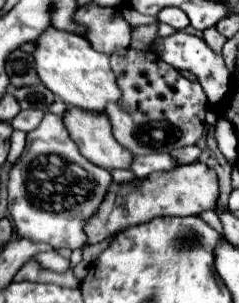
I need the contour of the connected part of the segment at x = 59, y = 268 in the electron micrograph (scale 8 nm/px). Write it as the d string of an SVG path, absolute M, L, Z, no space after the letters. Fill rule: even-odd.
M49 251L49 253L39 253L37 255L37 261L45 267L45 269L51 269L51 271L57 271L57 273L63 273L67 269L71 269L71 261L57 255L55 251Z

